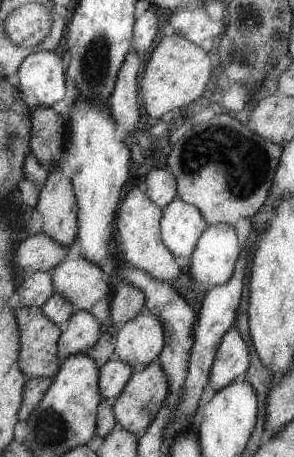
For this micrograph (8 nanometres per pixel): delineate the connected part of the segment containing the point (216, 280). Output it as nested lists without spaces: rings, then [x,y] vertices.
[[[209,225],[199,239],[199,246],[188,261],[192,278],[202,286],[226,284],[232,278],[234,264],[240,258],[240,242],[232,226]]]

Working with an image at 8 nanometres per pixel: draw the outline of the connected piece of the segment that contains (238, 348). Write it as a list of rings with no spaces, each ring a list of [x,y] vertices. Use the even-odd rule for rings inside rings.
[[[236,324],[224,334],[216,351],[209,374],[210,386],[218,391],[242,378],[250,366],[248,346]]]

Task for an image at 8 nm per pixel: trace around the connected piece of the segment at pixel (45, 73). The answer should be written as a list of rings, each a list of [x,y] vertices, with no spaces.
[[[40,51],[28,54],[19,70],[19,87],[26,95],[27,99],[36,97],[38,104],[42,107],[51,107],[52,104],[60,102],[66,98],[66,68],[62,66],[62,58],[54,51]]]

